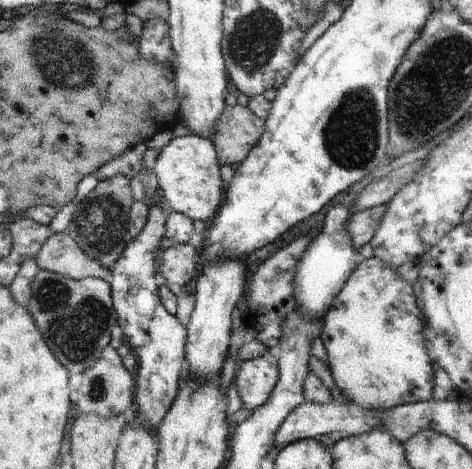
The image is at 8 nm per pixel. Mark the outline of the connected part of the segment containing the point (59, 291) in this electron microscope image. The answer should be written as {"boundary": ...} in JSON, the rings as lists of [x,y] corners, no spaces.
{"boundary":[[[40,270],[31,281],[31,292],[26,309],[41,338],[70,374],[83,374],[99,360],[100,352],[116,333],[116,314],[109,283],[93,277],[73,280]]]}

